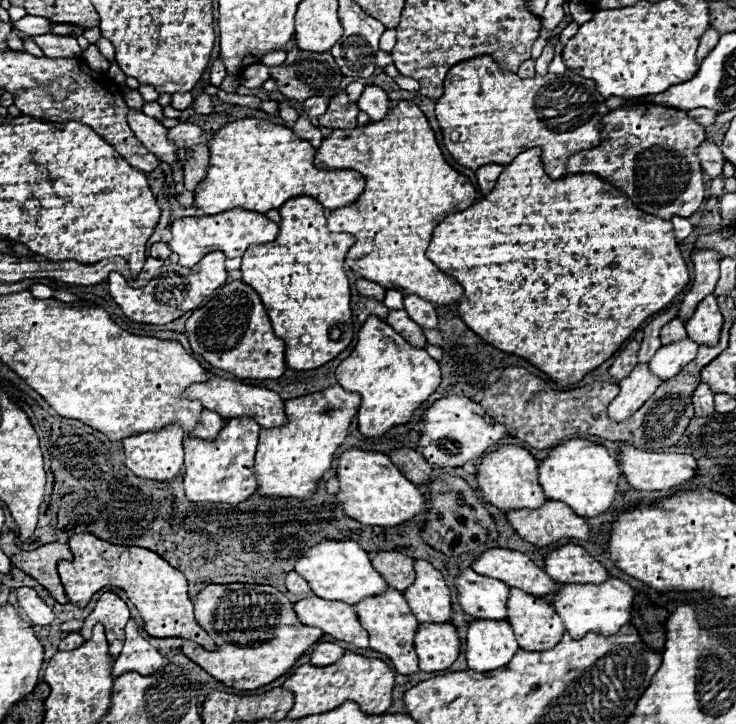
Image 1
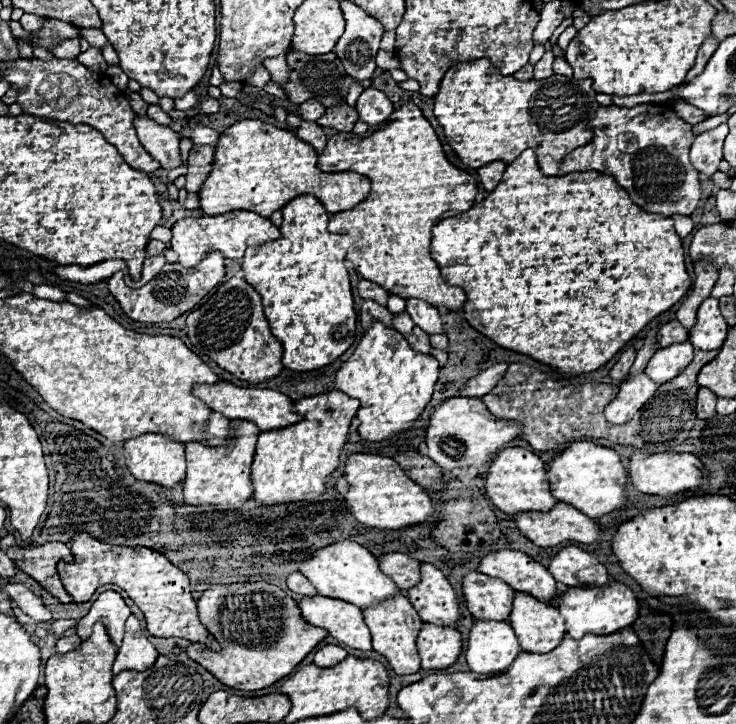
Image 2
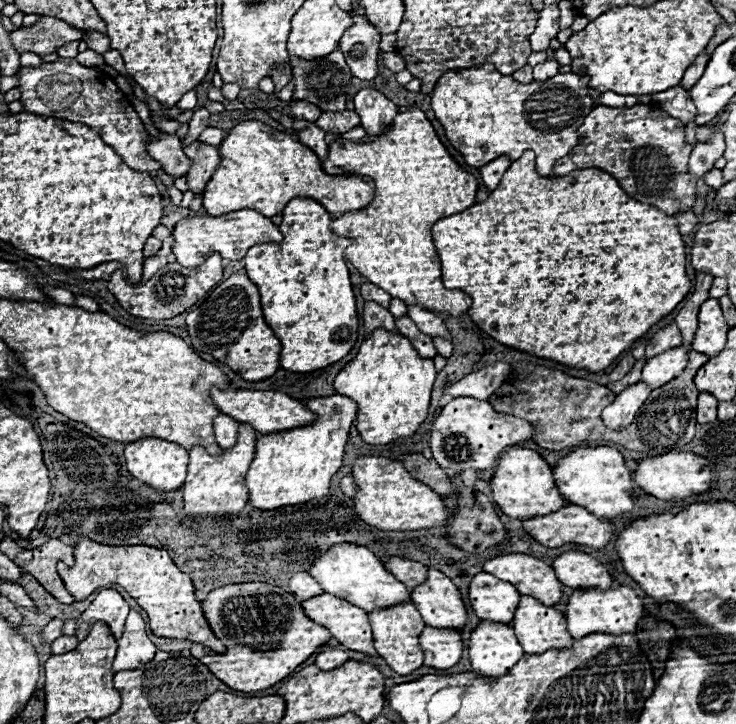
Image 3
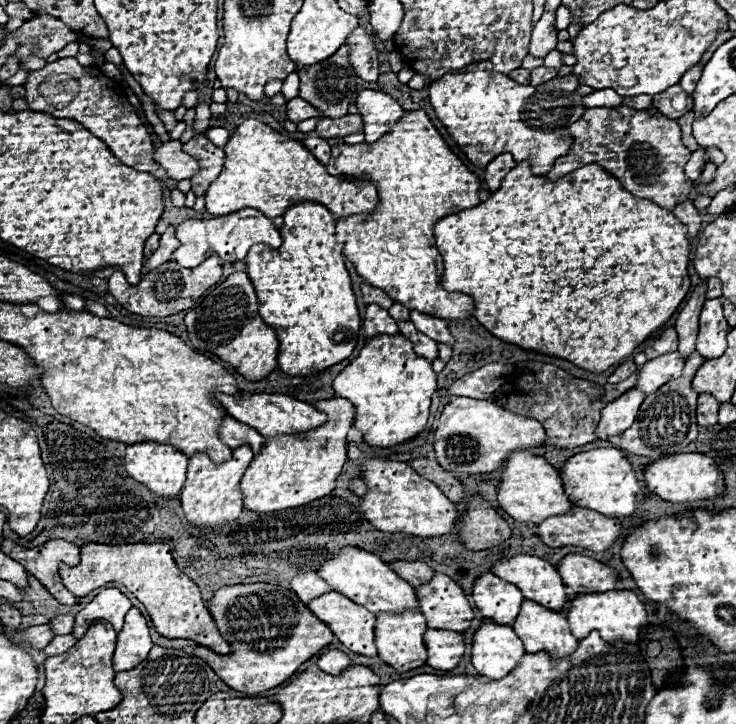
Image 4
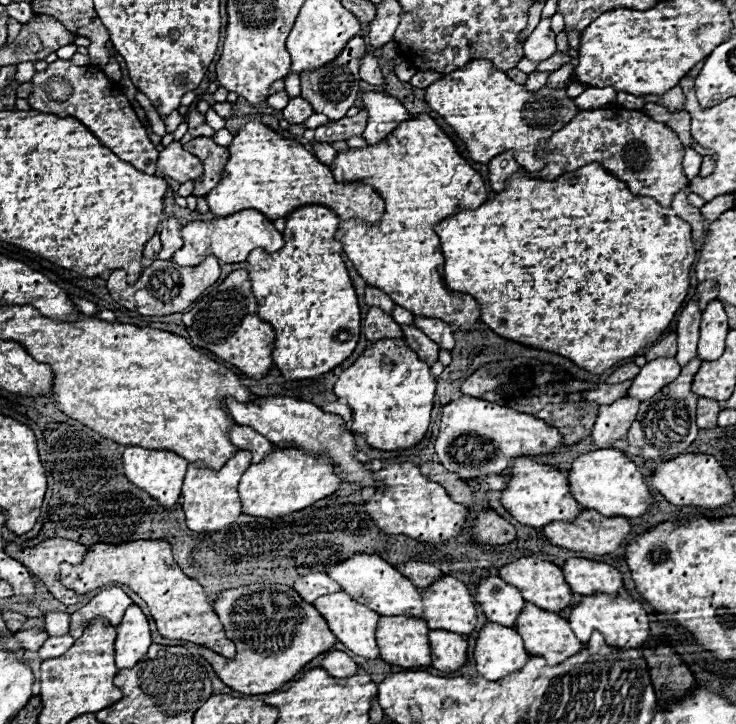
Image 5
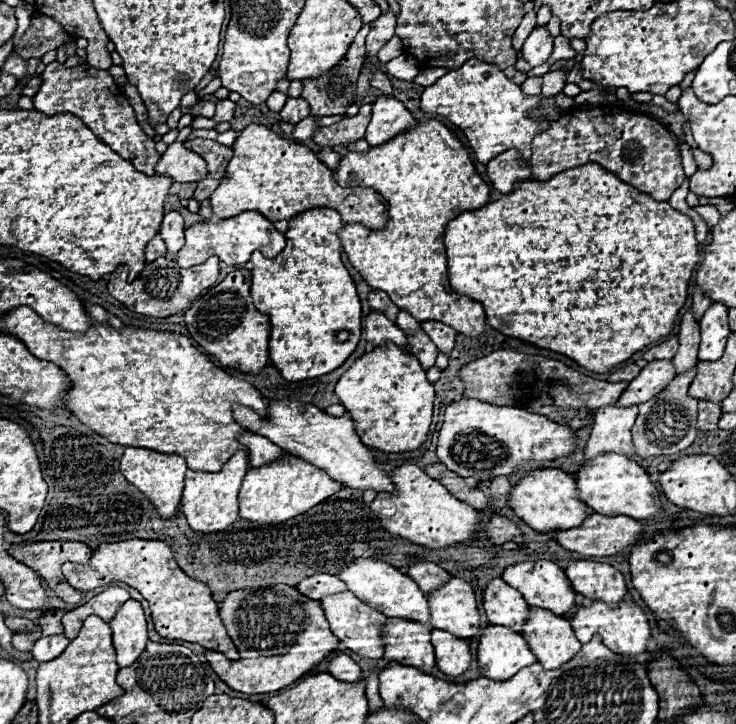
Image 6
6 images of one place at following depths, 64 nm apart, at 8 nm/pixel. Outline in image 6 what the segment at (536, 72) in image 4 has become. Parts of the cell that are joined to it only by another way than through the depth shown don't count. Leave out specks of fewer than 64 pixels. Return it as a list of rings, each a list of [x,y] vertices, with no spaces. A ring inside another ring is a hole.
[[[542,76],[528,78],[528,80],[522,84],[522,92],[524,92],[524,94],[530,94],[530,96],[538,94],[538,92],[540,92],[540,88],[542,88]]]

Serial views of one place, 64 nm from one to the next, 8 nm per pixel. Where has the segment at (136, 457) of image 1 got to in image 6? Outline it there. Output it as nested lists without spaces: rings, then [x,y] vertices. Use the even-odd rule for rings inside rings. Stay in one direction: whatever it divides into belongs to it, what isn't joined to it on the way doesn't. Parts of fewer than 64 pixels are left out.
[[[126,448],[124,456],[120,460],[120,472],[126,476],[126,480],[132,486],[136,486],[156,506],[160,516],[164,516],[166,520],[170,520],[172,514],[180,506],[186,470],[188,468],[186,468],[184,458],[180,458],[176,454],[162,454],[162,452],[146,450],[146,448]]]

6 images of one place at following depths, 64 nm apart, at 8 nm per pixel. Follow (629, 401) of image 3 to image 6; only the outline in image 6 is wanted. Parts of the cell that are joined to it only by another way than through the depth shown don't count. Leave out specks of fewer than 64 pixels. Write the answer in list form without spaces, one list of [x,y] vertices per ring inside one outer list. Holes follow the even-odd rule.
[[[616,404],[602,406],[596,410],[592,434],[584,450],[584,460],[594,458],[602,452],[620,452],[624,456],[634,456],[630,428],[638,416],[638,406],[620,408]]]

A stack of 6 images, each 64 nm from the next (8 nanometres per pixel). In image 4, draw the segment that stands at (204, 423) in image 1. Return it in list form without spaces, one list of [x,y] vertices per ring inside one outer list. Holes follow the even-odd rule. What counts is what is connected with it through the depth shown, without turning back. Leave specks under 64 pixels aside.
[[[230,416],[222,418],[218,436],[228,448],[238,448],[240,444],[250,442],[254,454],[258,454],[264,444],[264,438],[258,436],[258,432],[254,432],[254,428],[246,428],[246,424],[238,424],[238,420],[230,420]]]

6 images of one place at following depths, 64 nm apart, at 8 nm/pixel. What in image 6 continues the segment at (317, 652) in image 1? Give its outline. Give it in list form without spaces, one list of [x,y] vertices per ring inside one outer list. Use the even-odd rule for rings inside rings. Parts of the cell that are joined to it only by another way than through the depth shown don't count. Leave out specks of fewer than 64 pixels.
[[[340,652],[338,654],[332,654],[328,658],[328,672],[334,678],[342,680],[342,682],[354,682],[354,680],[358,680],[362,676],[360,666],[350,656],[340,654]]]

